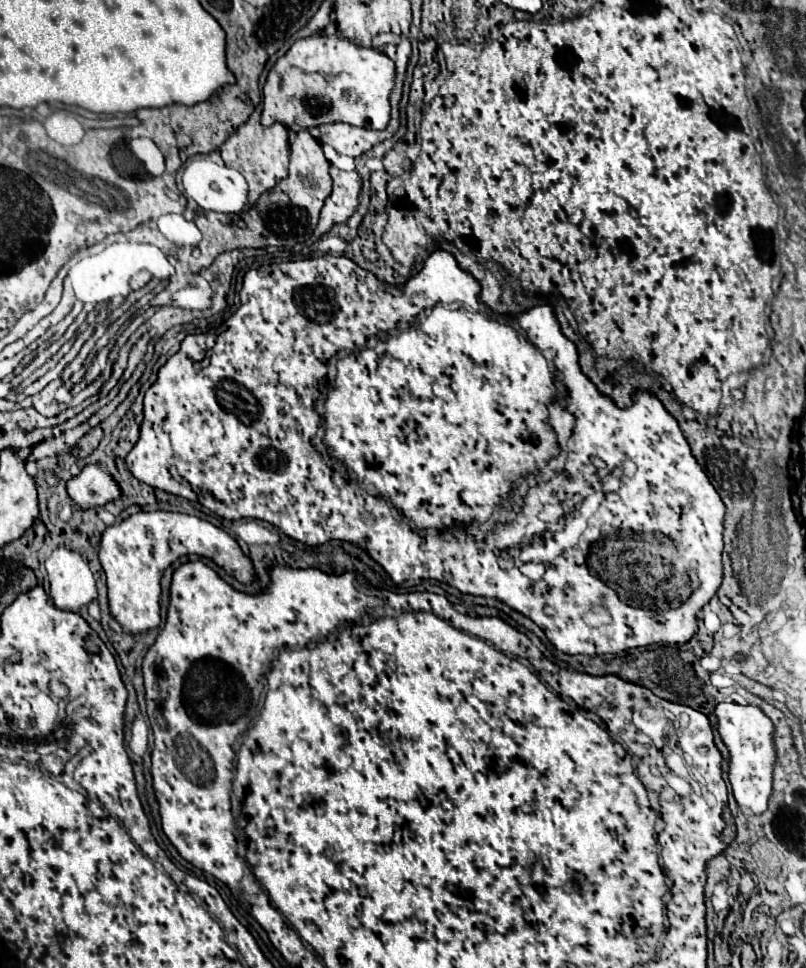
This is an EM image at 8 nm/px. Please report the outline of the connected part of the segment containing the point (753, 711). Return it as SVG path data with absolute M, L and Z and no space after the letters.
M722 702L716 706L716 716L718 716L718 732L730 752L728 778L734 790L734 798L738 806L750 808L754 814L762 814L772 794L774 724L756 706L740 706L740 704L728 704L728 702Z

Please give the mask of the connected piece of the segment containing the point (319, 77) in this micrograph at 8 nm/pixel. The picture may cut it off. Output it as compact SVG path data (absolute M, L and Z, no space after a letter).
M312 34L308 38L296 40L290 50L278 58L274 68L270 70L264 84L264 110L262 124L270 126L274 122L282 122L286 126L294 126L296 122L304 128L322 126L330 122L346 122L360 128L382 130L390 120L390 92L394 88L394 62L380 50L360 46L342 38L340 34Z

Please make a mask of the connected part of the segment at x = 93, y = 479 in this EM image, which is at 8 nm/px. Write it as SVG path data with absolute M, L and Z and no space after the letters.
M92 464L84 466L78 476L72 476L66 482L66 490L82 510L104 506L120 496L120 488L112 476Z

